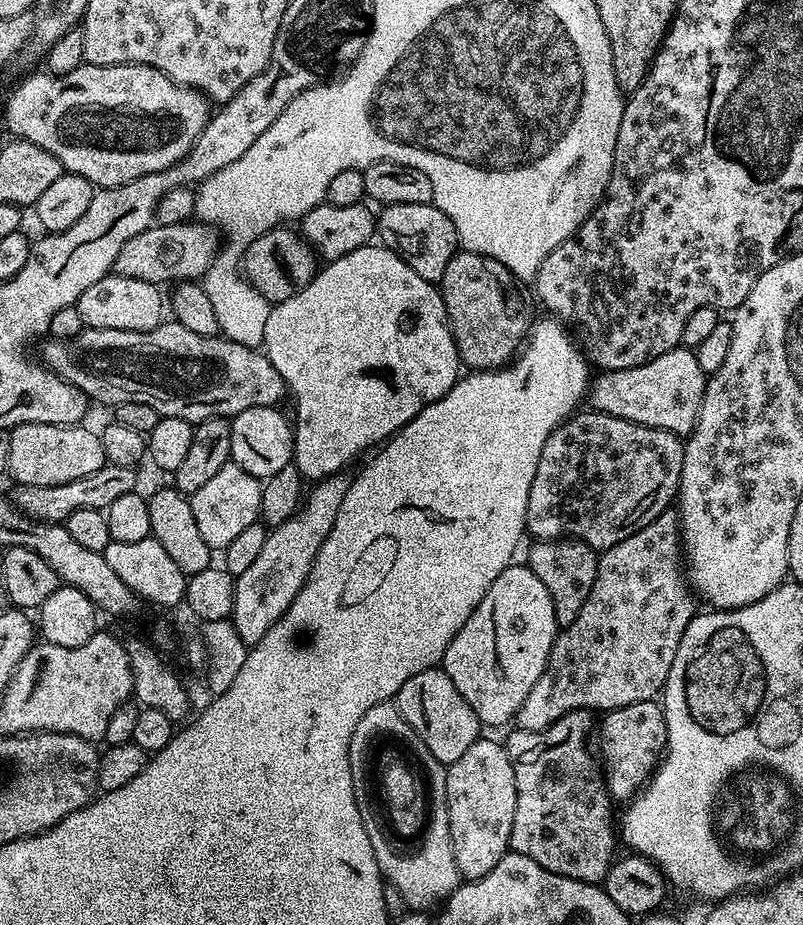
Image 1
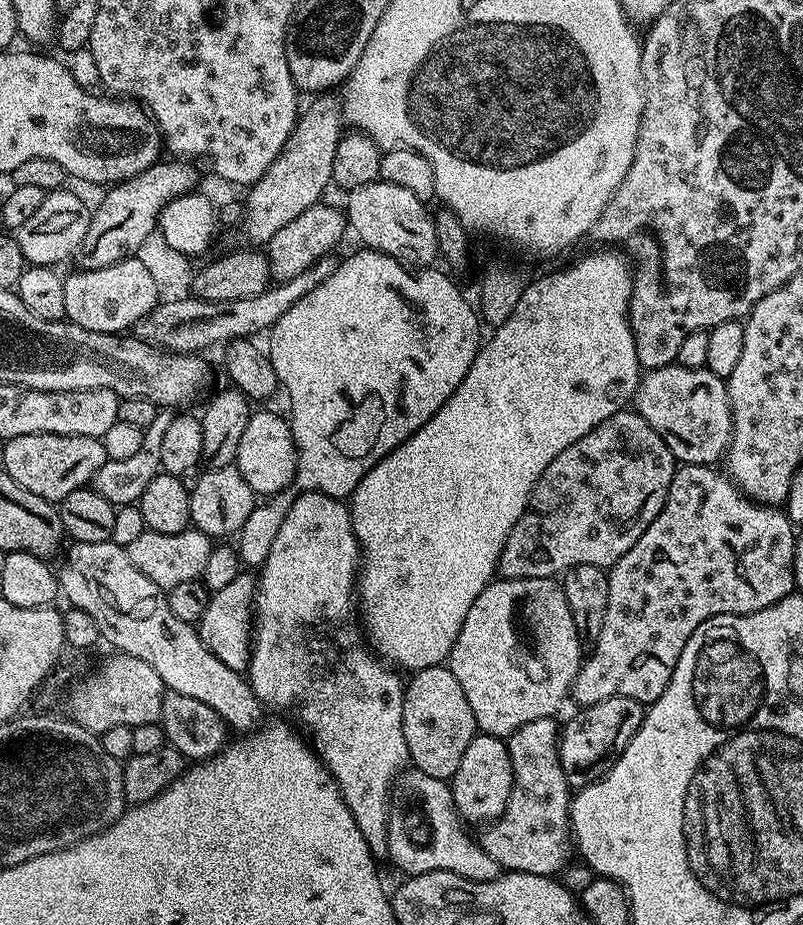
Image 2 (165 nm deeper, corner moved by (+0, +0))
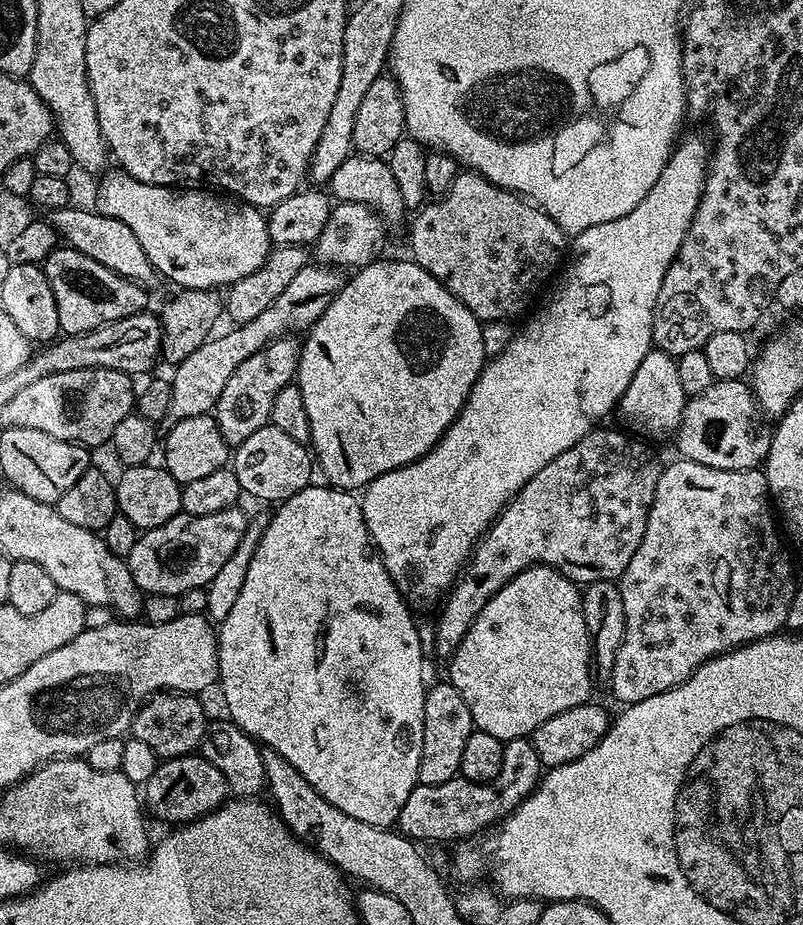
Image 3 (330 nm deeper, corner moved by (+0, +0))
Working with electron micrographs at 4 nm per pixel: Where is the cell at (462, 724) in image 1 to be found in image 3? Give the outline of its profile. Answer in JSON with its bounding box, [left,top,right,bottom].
[419,682,474,783]

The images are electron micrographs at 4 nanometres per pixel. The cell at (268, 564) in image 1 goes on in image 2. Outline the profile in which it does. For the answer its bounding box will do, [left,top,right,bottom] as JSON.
[198,574,257,673]

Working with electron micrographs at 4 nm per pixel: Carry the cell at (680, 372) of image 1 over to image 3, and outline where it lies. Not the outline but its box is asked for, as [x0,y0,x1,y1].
[674,379,772,470]

